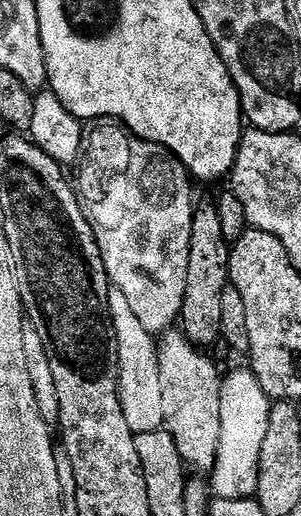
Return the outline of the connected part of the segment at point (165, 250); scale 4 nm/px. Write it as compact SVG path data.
M98 122L91 128L94 129L91 132L89 129L84 136L84 143L80 153L80 169L82 168L82 173L79 174L78 180L76 179L76 191L82 205L82 212L90 220L90 224L94 228L94 237L100 246L100 254L104 258L106 273L110 276L111 285L122 291L124 298L128 298L128 306L132 306L132 314L136 314L136 319L140 321L142 331L151 334L171 331L179 323L182 315L184 286L188 282L188 250L192 242L192 218L194 217L194 209L196 207L196 200L190 197L192 177L186 171L186 167L167 148L160 146L156 142L141 140L139 136L135 136L129 128L121 123Z

